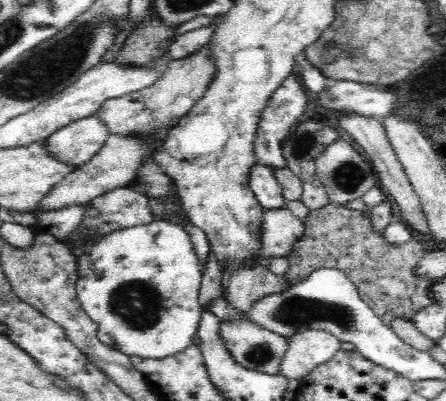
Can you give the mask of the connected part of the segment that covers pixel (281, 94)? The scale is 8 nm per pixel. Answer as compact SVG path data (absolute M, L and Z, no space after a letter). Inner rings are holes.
M291 73L281 87L275 89L275 93L269 97L267 106L263 110L261 120L257 129L257 138L254 142L255 154L258 163L266 165L273 169L282 169L285 165L285 157L283 156L282 144L293 132L295 126L301 121L301 115L305 113L307 107L307 91L301 87L302 83L297 80L297 76Z

